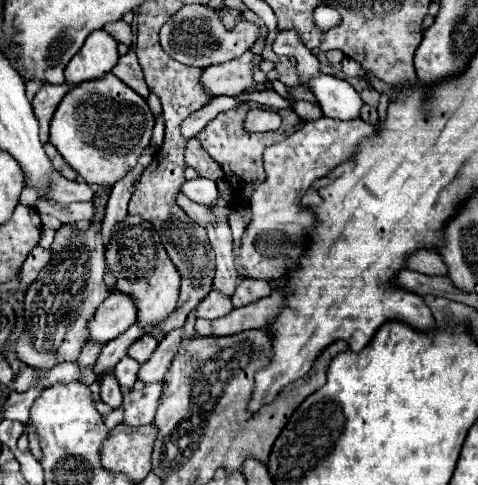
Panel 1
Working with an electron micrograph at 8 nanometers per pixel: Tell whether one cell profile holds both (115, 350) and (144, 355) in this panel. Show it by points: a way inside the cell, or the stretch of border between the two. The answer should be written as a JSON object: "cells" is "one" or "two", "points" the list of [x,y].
{"cells":"two","points":[[126,356],[128,347],[130,347],[130,345],[134,343],[136,339],[139,339],[140,337],[142,337],[142,335],[145,334]]}

